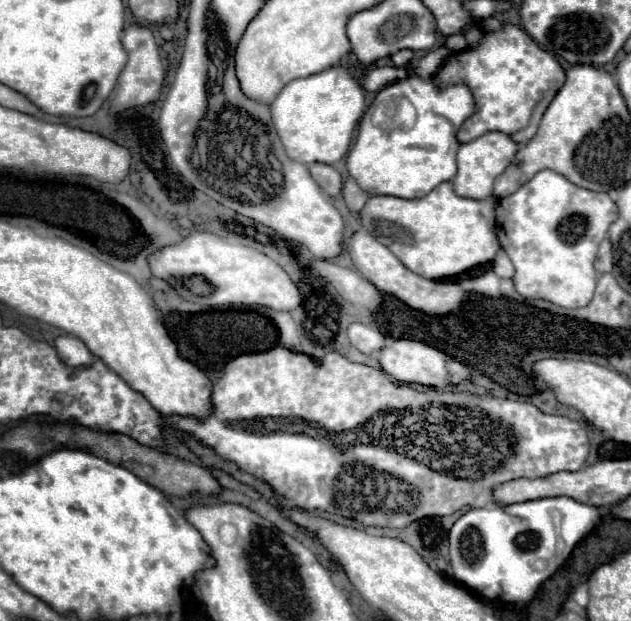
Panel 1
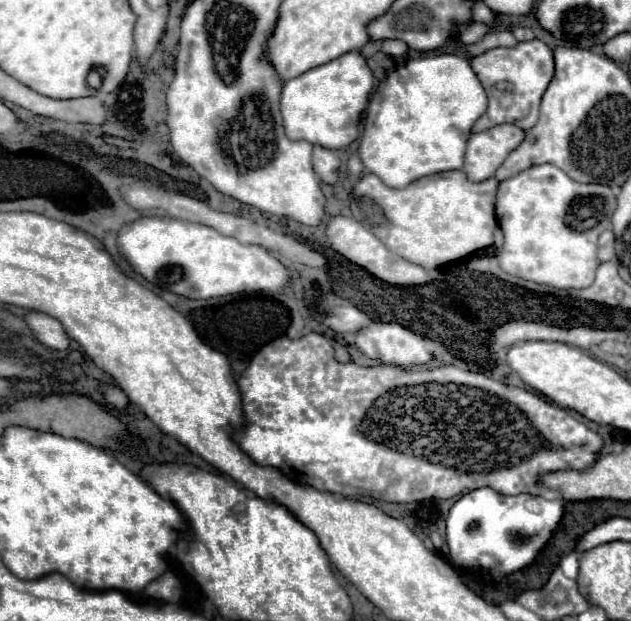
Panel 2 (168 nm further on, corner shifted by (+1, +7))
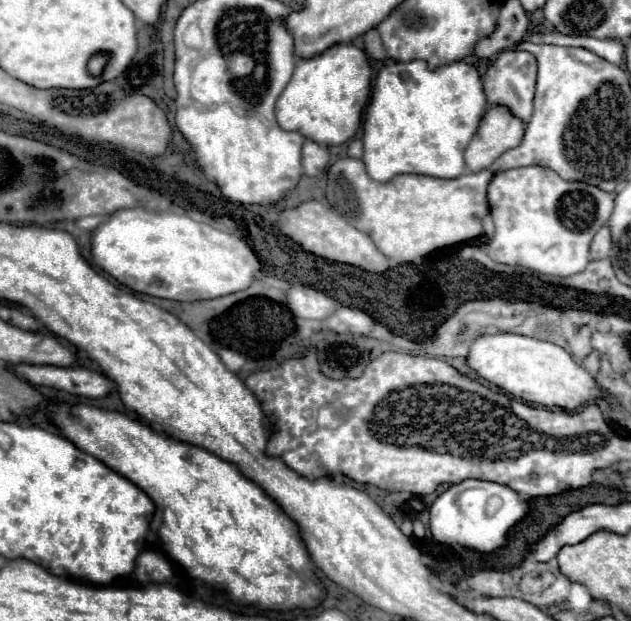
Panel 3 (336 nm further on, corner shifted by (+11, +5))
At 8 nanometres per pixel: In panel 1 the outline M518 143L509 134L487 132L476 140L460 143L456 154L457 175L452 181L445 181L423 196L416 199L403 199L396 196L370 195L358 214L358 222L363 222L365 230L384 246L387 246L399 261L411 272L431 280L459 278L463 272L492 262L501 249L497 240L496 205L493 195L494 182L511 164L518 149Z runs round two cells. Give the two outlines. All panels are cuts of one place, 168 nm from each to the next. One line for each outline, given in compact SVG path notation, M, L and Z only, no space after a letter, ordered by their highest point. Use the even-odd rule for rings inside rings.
M497 131L487 132L471 142L460 143L456 154L458 171L457 175L452 178L455 192L459 196L473 198L473 200L483 200L492 196L496 178L511 164L518 145L509 134Z
M445 181L422 198L403 199L396 196L370 195L358 214L358 222L363 222L365 230L387 246L411 272L431 280L452 279L495 259L501 249L496 231L497 204L498 199L494 195L483 200L459 196L452 181Z

